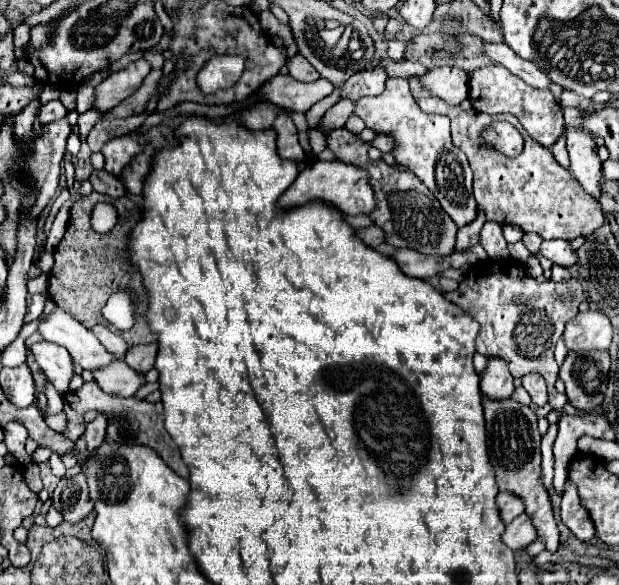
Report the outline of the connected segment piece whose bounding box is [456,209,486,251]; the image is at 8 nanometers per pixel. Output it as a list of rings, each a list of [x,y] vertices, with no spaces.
[[[478,209],[476,219],[458,229],[458,237],[456,237],[456,249],[458,251],[464,251],[464,249],[468,249],[468,247],[472,247],[472,245],[476,245],[480,241],[480,227],[484,225],[484,221],[486,221],[486,217]]]

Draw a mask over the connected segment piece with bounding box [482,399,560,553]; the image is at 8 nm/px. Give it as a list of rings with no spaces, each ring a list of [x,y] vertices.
[[[490,399],[482,401],[484,419],[486,419],[486,445],[490,463],[496,473],[496,485],[500,491],[508,491],[524,501],[524,513],[532,519],[532,525],[538,533],[538,539],[546,543],[546,551],[556,553],[560,547],[558,527],[552,515],[552,505],[546,489],[540,485],[540,433],[536,427],[536,413],[530,407],[524,407],[512,399],[492,403]]]

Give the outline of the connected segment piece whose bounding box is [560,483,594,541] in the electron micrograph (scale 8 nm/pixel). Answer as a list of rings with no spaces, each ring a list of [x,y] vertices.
[[[566,483],[566,491],[564,491],[564,497],[562,497],[560,519],[562,519],[562,523],[564,523],[580,541],[590,541],[590,539],[594,539],[592,521],[588,519],[588,513],[584,511],[582,503],[578,501],[576,487],[572,487],[570,483]]]

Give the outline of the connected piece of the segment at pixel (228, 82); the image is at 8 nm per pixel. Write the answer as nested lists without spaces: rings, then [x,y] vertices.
[[[218,55],[216,59],[208,61],[208,67],[200,71],[198,83],[204,93],[212,93],[218,89],[232,87],[236,79],[240,79],[244,71],[244,59],[236,55]]]

